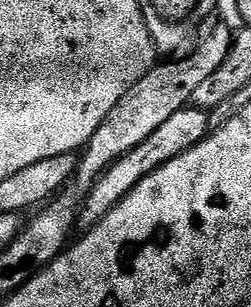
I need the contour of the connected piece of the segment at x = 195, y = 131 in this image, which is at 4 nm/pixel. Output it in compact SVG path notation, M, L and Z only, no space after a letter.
M184 108L173 112L173 116L169 116L169 120L165 120L165 124L161 124L161 128L157 128L157 132L153 132L153 136L145 140L145 144L137 144L133 152L121 156L121 160L114 162L96 180L87 194L81 207L81 222L84 222L84 227L90 228L103 219L125 195L133 192L137 184L141 184L141 180L145 180L145 176L149 176L166 162L176 158L178 154L184 154L186 150L203 141L209 133L207 115L208 111L198 108Z

